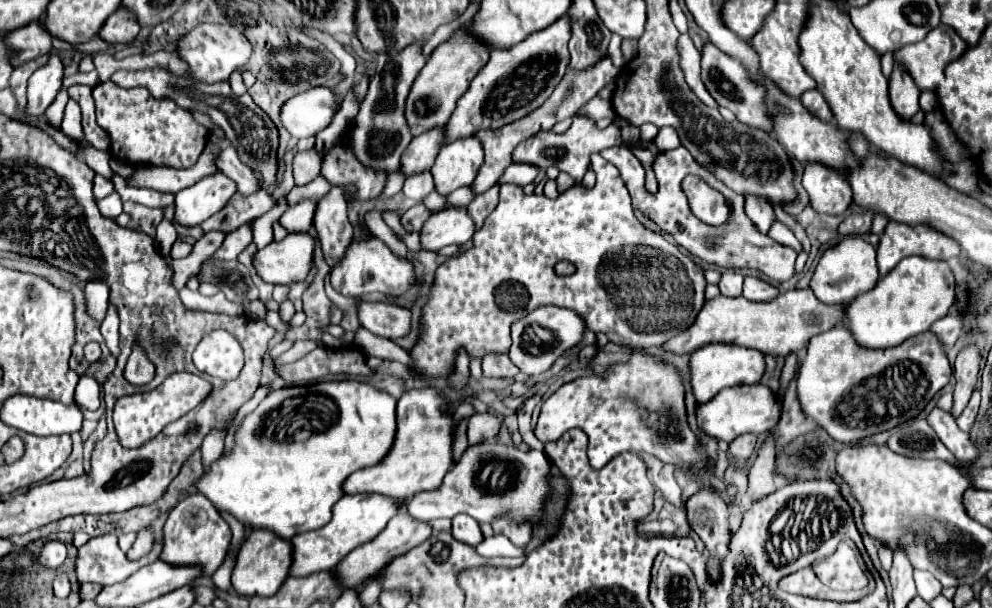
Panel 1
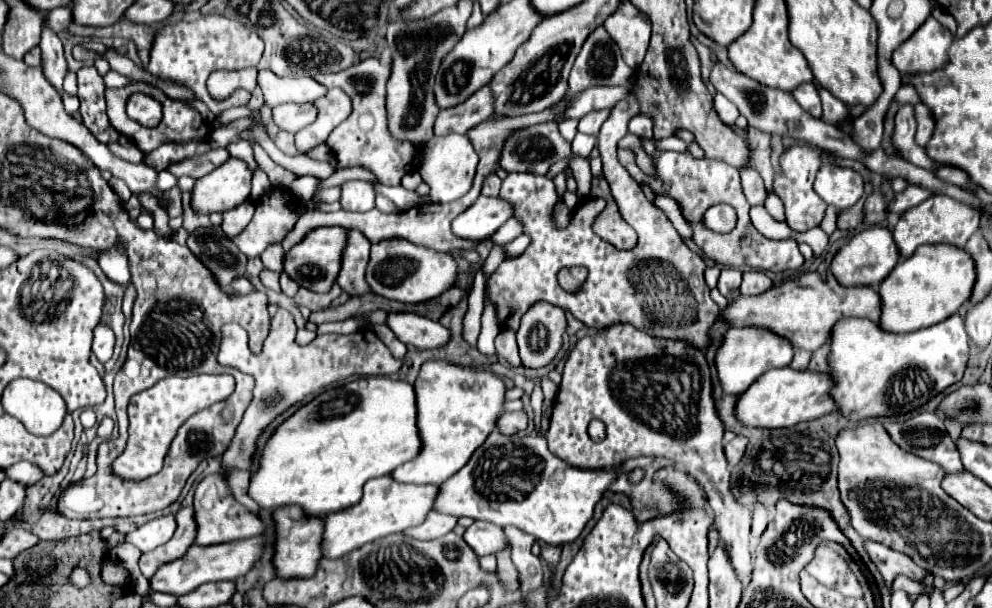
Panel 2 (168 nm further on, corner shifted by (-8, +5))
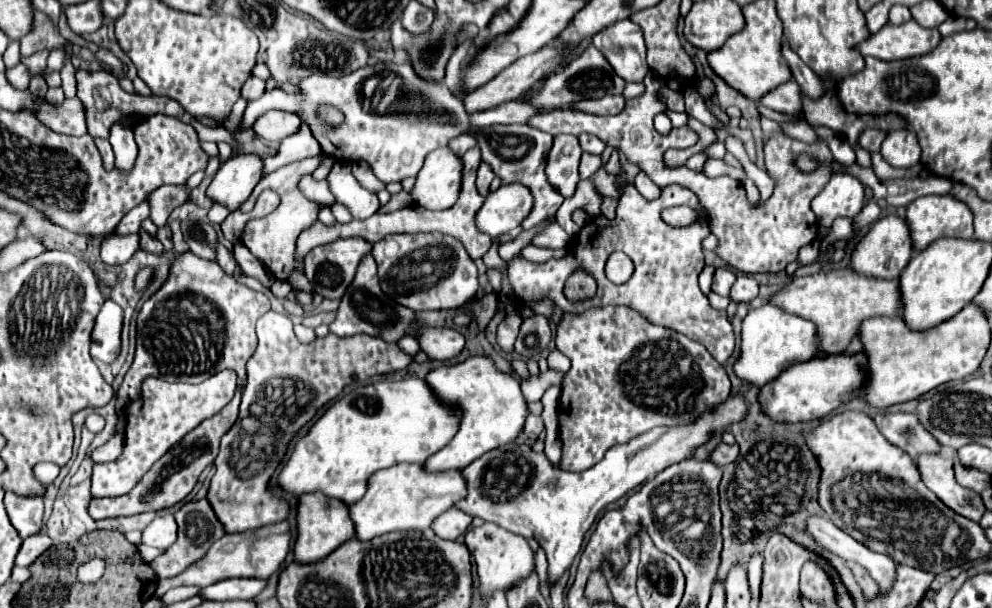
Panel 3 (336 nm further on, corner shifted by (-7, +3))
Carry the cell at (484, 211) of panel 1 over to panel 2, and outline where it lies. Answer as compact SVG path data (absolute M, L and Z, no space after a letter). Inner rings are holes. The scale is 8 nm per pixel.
M489 173L483 181L483 195L487 197L497 197L499 195L499 185L501 185L501 179L495 175L495 173Z

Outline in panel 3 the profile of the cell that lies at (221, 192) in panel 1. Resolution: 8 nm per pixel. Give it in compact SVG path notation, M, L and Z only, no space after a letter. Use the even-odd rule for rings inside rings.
M234 155L220 165L218 173L206 189L206 195L214 203L222 203L226 209L238 209L260 181L262 159L256 155Z

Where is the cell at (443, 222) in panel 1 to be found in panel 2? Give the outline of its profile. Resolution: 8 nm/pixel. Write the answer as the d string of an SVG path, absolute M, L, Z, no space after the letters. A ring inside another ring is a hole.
M481 195L467 213L461 213L455 219L455 233L467 239L483 241L491 237L507 219L511 219L513 207L509 201L503 201L501 197L485 197Z

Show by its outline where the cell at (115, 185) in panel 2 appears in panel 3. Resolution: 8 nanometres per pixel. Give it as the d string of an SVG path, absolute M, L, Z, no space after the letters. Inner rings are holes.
M116 123L110 129L108 141L114 147L118 171L130 171L130 167L134 167L134 159L138 157L138 145L134 141L134 133L128 127L122 127L120 123Z

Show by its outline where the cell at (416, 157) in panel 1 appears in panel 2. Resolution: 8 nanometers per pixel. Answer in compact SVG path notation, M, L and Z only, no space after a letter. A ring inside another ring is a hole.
M485 85L483 89L475 91L467 101L451 109L441 109L435 121L435 135L449 135L449 133L465 135L471 127L489 119L493 111L495 111L495 97L491 87Z

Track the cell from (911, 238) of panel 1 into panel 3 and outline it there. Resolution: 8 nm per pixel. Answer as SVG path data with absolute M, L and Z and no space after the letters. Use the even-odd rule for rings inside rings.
M926 195L926 197L918 197L906 209L906 223L908 223L908 229L910 229L914 255L924 251L932 241L936 241L940 237L972 239L972 233L974 233L974 229L972 229L972 211L968 209L966 203L954 199L952 195Z

